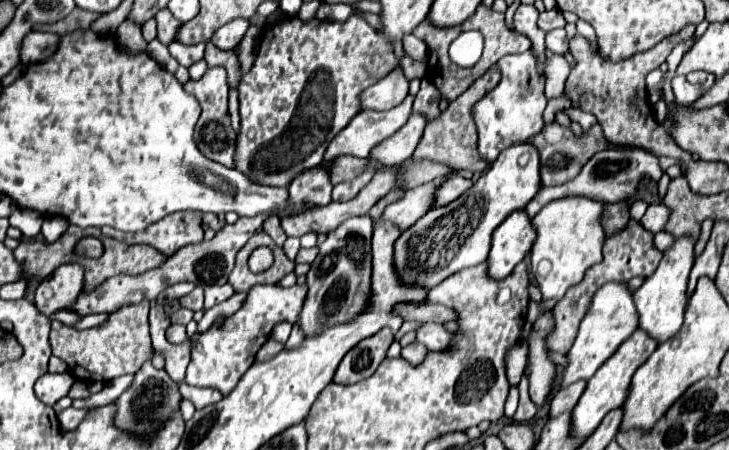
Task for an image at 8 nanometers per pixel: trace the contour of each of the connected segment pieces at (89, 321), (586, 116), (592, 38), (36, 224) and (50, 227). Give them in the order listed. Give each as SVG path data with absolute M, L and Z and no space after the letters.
M106 313L88 315L86 317L83 317L80 321L78 321L74 325L74 328L78 330L84 330L94 326L99 326L107 320L108 316L109 314Z
M570 107L569 109L564 110L564 112L568 114L571 120L580 123L585 132L597 123L596 117L593 114L583 112L579 109Z
M579 19L576 23L576 29L577 29L577 32L580 33L580 35L584 36L586 39L589 40L592 48L594 48L594 50L596 50L597 52L598 51L598 43L596 41L597 37L592 26L587 22Z
M16 208L10 216L10 226L18 228L26 238L36 238L40 234L40 214L28 208Z
M48 216L44 218L44 224L42 224L42 236L48 244L56 242L68 228L68 220L66 218L54 218L54 216Z

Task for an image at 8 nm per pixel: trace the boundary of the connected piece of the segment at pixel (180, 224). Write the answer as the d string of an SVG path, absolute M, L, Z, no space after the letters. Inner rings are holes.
M174 212L158 220L156 224L148 226L142 234L124 236L126 242L144 242L156 248L164 256L172 256L178 248L190 242L202 242L202 212Z

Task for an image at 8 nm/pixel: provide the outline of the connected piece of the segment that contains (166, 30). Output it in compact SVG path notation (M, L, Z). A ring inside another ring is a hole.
M170 10L158 12L156 22L158 22L158 40L160 40L162 44L166 44L166 46L168 46L170 42L174 42L174 40L176 40L176 34L178 34L178 30L180 30L180 26L182 26L182 22L176 20L176 18L170 14Z

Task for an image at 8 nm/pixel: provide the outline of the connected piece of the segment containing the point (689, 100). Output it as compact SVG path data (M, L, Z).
M674 76L672 92L674 92L678 104L694 104L694 100L700 94L700 86L692 86L684 76Z

